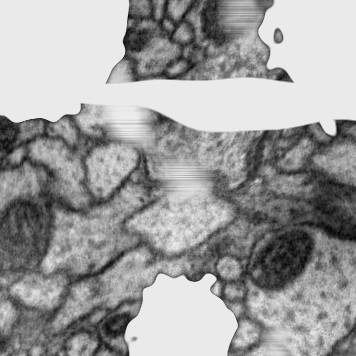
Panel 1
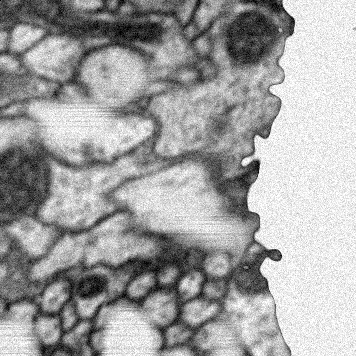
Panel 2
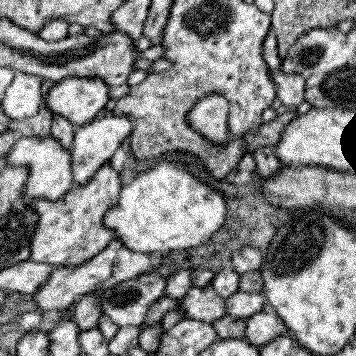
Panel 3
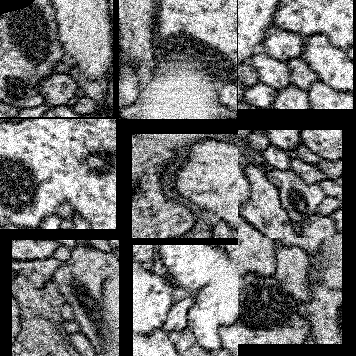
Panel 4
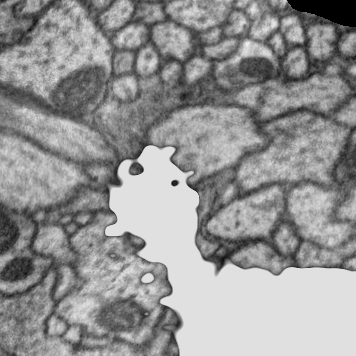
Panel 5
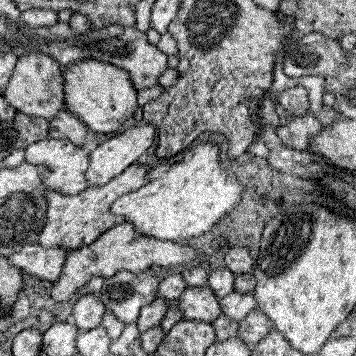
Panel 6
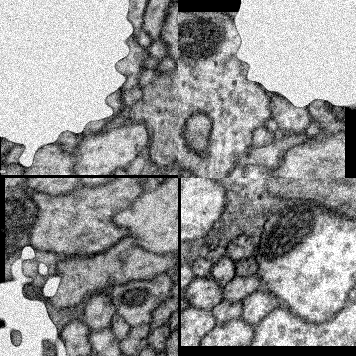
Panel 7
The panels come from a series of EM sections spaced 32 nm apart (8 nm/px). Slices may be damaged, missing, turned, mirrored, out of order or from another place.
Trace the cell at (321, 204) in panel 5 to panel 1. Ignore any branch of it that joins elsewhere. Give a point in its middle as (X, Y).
(68, 167)

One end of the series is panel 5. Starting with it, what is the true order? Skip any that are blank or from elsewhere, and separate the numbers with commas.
5, 3, 7, 4, 2, 6, 1

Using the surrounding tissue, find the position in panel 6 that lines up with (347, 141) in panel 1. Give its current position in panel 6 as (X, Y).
(354, 123)

